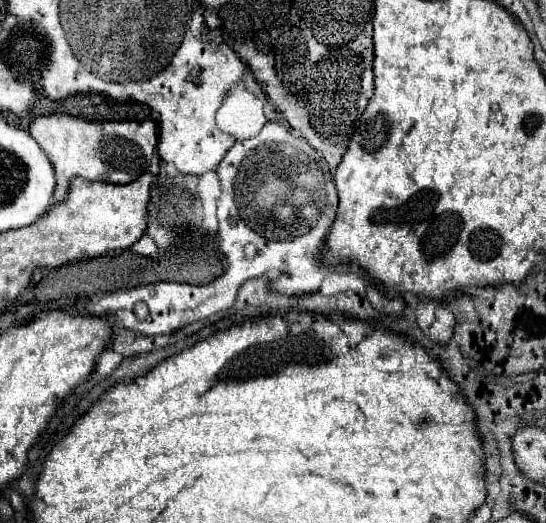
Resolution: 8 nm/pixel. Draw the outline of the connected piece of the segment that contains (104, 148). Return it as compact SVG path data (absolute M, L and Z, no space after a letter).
M49 113L49 115L37 115L33 117L29 125L31 137L37 141L37 145L45 151L49 157L53 169L55 169L55 193L53 203L61 203L67 195L69 181L73 177L81 177L85 181L105 181L105 183L131 183L139 179L143 173L147 173L151 157L155 153L157 145L157 125L151 119L145 121L85 121L81 117L73 117L67 113Z

